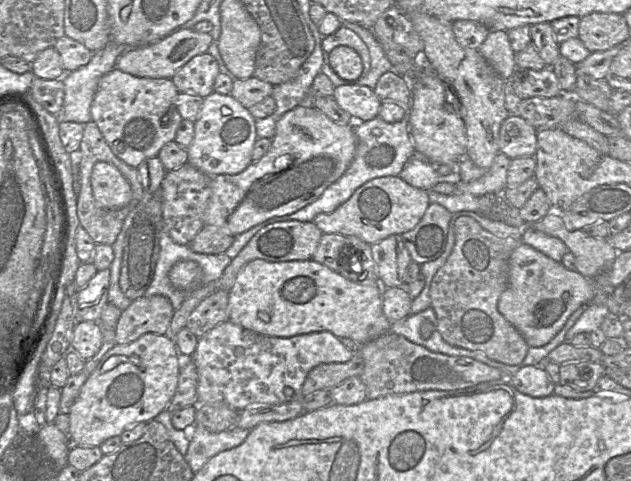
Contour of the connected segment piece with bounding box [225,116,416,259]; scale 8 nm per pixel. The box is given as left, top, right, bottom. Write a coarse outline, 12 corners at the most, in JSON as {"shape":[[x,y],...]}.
{"shape":[[406,118],[352,122],[356,152],[346,172],[313,203],[235,237],[231,259],[264,227],[313,222],[368,181],[399,176],[416,150]]}

